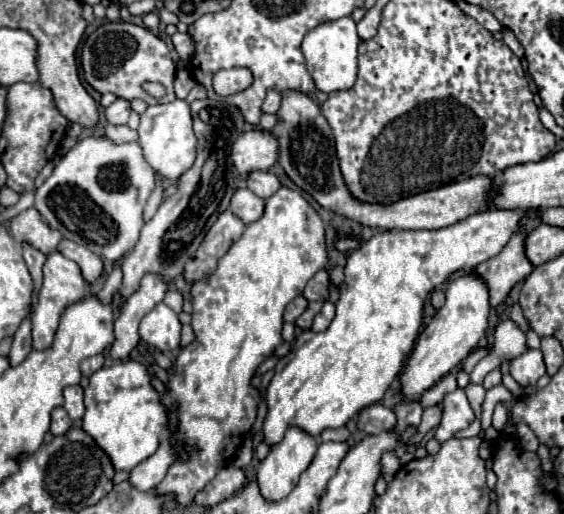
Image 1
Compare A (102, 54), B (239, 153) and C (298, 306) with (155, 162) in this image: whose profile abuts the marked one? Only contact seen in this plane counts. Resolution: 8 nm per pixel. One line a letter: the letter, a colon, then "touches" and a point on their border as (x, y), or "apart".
A: touches (161, 103)
B: apart
C: apart

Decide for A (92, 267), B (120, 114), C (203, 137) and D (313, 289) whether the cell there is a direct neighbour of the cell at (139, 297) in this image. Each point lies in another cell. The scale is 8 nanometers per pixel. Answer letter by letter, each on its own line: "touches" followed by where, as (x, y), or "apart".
A: apart
B: apart
C: touches (140, 282)
D: apart

